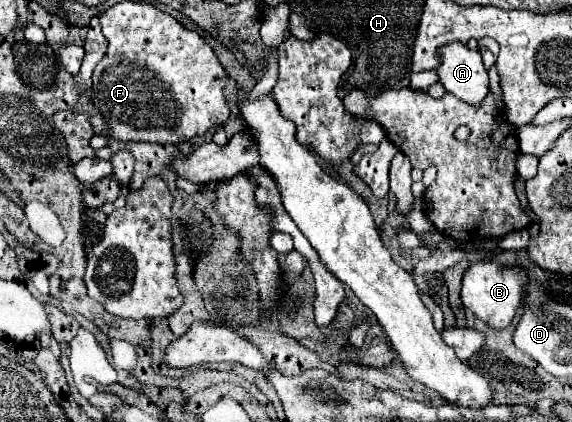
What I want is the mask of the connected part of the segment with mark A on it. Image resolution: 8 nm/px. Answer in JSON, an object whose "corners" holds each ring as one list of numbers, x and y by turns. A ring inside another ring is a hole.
{"corners":[[461,42,445,44,437,54,441,64,435,72,443,88,467,104,479,104,489,92,489,76,481,54]]}

